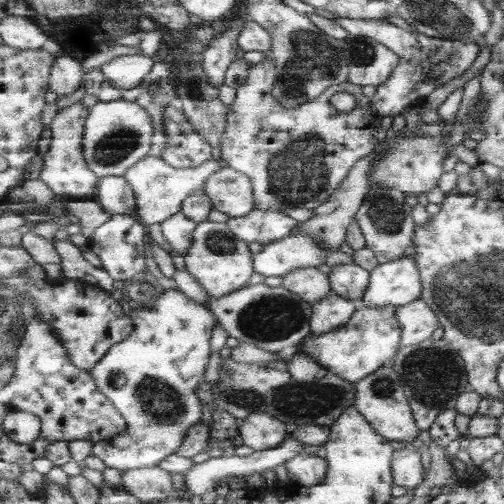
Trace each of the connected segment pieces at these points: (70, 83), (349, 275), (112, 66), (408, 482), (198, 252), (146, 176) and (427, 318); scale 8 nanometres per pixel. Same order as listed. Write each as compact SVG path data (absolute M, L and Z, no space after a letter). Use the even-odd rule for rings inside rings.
M61 56L54 60L51 79L49 79L49 91L58 95L73 94L79 90L81 82L85 78L83 64L77 58Z
M354 262L333 266L329 276L332 291L358 304L364 300L371 282L371 274L365 268Z
M123 55L115 57L103 67L105 77L117 88L138 87L155 67L155 57Z
M408 447L394 452L392 458L394 484L408 489L419 486L425 478L421 458L414 448Z
M200 222L193 235L193 244L187 251L184 262L193 277L199 280L205 291L213 298L223 298L245 288L255 274L254 254L249 243L234 233L227 222Z
M147 155L137 162L135 166L132 166L124 176L130 182L136 196L135 216L140 223L146 226L150 224L161 225L167 218L181 213L184 200L193 193L202 190L206 180L223 167L223 161L211 158L196 167L175 168L162 156Z
M422 299L399 306L397 319L403 329L403 347L431 340L435 330L441 326L437 314Z

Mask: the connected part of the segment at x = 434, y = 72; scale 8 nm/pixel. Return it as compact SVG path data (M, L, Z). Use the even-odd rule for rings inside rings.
M335 15L335 20L351 35L375 39L399 55L399 66L395 68L394 74L376 88L375 96L371 98L371 104L381 117L401 115L405 106L411 107L411 102L413 107L421 106L431 92L443 88L453 78L465 74L479 56L478 43L429 36L419 31L401 28L385 19L354 19Z

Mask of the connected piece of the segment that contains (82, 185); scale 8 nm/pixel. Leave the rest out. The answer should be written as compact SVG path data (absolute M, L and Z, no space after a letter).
M74 103L60 109L49 125L51 141L44 156L40 179L62 198L93 198L98 190L100 178L90 169L84 157L83 139L89 113L90 109L82 103Z

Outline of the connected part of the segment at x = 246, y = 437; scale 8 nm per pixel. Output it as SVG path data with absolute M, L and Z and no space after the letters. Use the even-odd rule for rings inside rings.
M254 413L240 421L242 442L255 451L279 446L289 434L290 426L272 414Z

